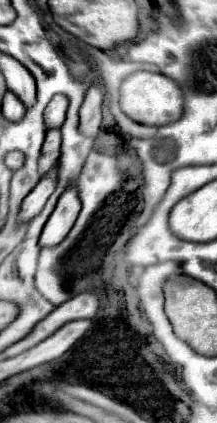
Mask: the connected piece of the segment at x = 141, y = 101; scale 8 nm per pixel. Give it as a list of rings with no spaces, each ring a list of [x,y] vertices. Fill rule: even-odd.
[[[135,72],[121,84],[121,110],[135,122],[147,126],[167,126],[183,116],[183,92],[175,80],[155,72]]]

